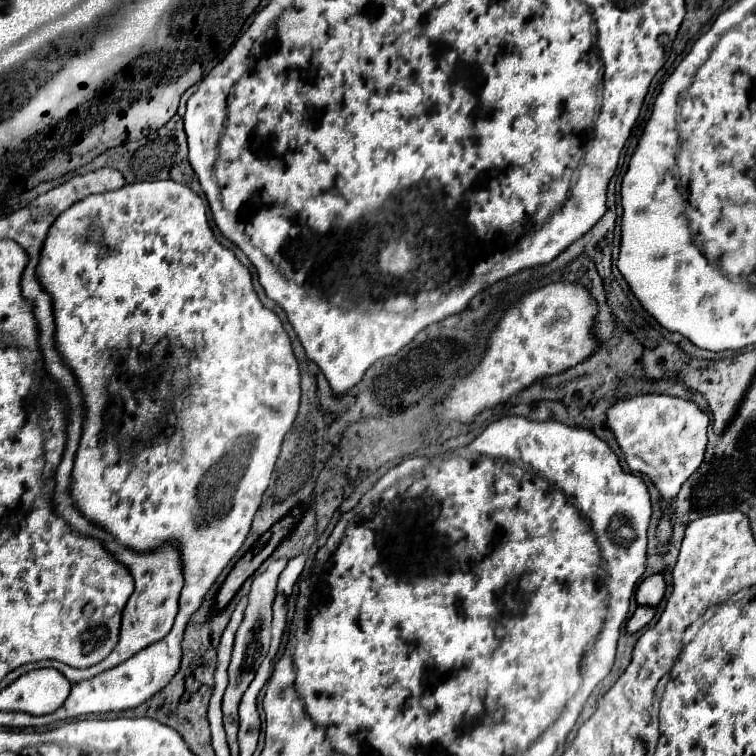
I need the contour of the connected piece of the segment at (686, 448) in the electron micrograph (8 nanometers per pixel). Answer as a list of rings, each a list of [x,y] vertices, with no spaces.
[[[643,394],[629,400],[617,400],[607,410],[607,424],[613,430],[625,462],[631,472],[649,476],[649,480],[659,490],[669,512],[663,512],[657,524],[657,538],[661,546],[667,546],[673,536],[673,512],[671,504],[679,494],[683,482],[701,466],[703,452],[707,446],[707,414],[693,402],[663,396],[663,394]]]

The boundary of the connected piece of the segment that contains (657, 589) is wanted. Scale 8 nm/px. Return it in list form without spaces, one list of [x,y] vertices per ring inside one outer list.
[[[655,574],[641,582],[641,586],[637,588],[635,600],[637,600],[637,606],[655,608],[661,602],[663,594],[665,594],[665,580],[661,574]]]

